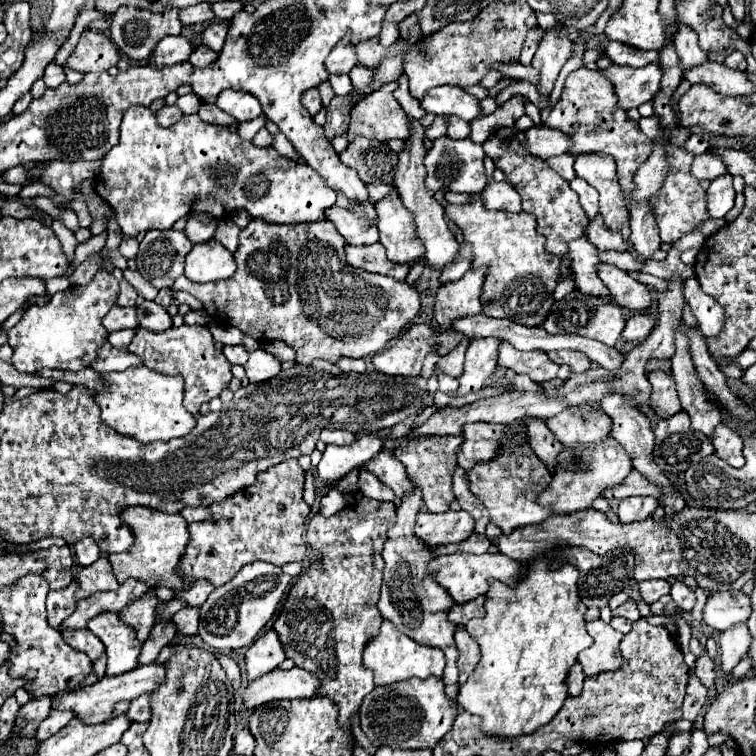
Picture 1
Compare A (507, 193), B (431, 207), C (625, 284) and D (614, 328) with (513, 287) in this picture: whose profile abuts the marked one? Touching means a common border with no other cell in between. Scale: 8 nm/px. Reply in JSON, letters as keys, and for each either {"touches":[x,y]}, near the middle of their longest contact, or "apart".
{"A":{"touches":[496,209]},"B":{"touches":[444,213]},"C":"apart","D":{"touches":[548,313]}}

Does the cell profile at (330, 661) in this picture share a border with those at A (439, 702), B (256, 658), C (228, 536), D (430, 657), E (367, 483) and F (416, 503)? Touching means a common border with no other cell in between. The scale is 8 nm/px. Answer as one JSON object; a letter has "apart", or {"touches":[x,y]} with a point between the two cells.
{"A":{"touches":[363,699]},"B":{"touches":[280,642]},"C":{"touches":[305,537]},"D":{"touches":[363,653]},"E":{"touches":[378,500]},"F":{"touches":[382,571]}}

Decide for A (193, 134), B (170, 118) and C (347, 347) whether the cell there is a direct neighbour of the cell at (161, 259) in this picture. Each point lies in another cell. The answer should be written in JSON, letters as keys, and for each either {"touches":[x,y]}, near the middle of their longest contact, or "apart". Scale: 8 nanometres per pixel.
{"A":{"touches":[159,229]},"B":"apart","C":{"touches":[175,279]}}

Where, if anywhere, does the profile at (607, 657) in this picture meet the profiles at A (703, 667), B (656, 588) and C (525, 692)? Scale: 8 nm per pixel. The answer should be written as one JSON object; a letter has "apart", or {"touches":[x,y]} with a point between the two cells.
{"A":"apart","B":"apart","C":{"touches":[591,643]}}

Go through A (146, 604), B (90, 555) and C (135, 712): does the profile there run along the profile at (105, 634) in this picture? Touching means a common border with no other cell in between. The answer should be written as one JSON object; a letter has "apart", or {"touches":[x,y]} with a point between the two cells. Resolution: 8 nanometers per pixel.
{"A":{"touches":[131,628]},"B":"apart","C":"apart"}

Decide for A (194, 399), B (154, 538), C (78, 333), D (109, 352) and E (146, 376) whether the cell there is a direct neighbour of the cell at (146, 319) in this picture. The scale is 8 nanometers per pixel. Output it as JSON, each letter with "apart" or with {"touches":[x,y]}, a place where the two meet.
{"A":{"touches":[155,331]},"B":"apart","C":"apart","D":"apart","E":"apart"}

